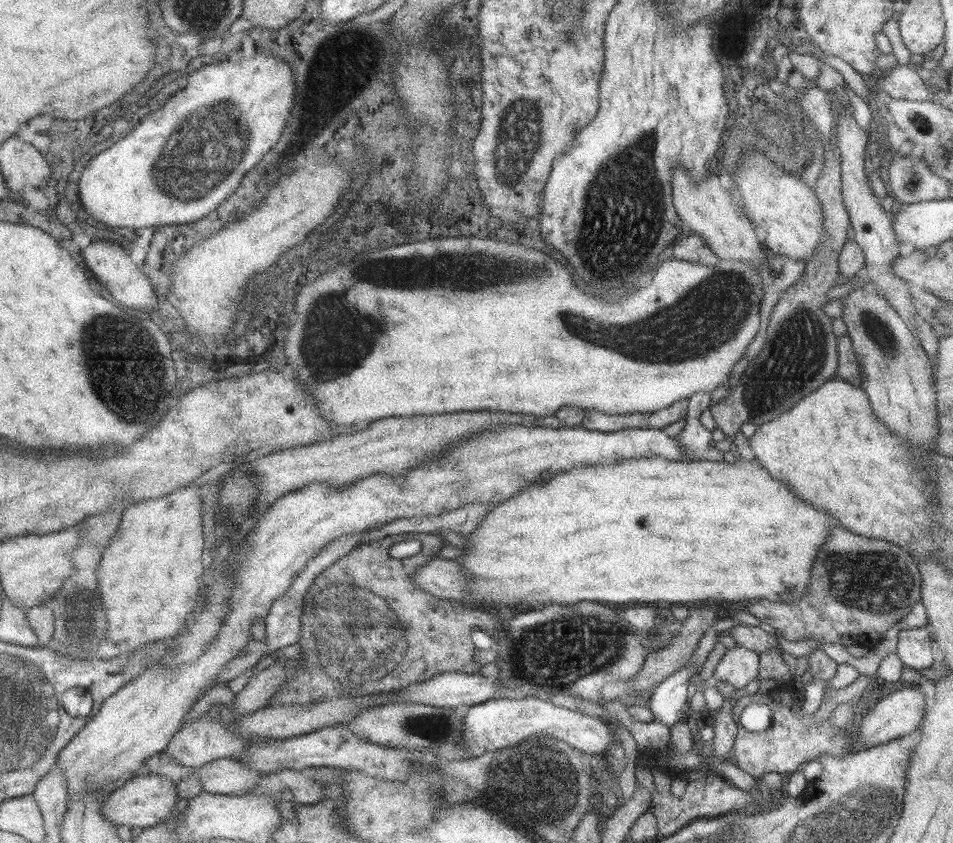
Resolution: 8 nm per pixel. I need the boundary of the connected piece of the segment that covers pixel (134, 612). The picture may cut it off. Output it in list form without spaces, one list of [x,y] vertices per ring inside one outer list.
[[[195,484],[170,492],[162,497],[143,500],[139,506],[126,508],[114,539],[104,551],[98,575],[102,597],[109,610],[107,637],[95,649],[93,657],[103,660],[130,656],[154,641],[171,642],[188,626],[191,613],[200,605],[200,593],[207,571],[206,538],[203,536],[204,502]]]

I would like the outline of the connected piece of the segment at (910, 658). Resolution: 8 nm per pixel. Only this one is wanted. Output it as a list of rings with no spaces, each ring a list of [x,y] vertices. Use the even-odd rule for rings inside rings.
[[[928,627],[900,630],[895,652],[903,667],[921,672],[936,665],[931,657],[931,641]]]

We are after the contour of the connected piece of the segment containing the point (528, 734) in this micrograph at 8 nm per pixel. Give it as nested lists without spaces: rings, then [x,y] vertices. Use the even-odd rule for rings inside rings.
[[[533,697],[521,700],[511,698],[489,700],[489,702],[483,702],[483,704],[473,706],[465,716],[465,725],[466,734],[464,734],[464,739],[466,742],[464,742],[464,753],[469,753],[470,758],[477,758],[486,752],[507,749],[509,746],[515,746],[516,744],[525,742],[529,738],[533,738],[533,736],[551,736],[551,738],[558,738],[578,748],[587,755],[603,753],[609,745],[617,741],[611,724],[586,716],[577,710],[563,708],[558,700],[545,701],[541,700],[541,698]]]

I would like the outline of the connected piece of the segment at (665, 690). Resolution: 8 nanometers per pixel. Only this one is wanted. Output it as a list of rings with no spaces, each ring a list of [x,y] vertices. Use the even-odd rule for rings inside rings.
[[[688,664],[679,671],[658,683],[649,695],[647,708],[653,715],[653,721],[671,727],[684,717],[684,703],[687,700],[687,687],[693,676],[701,671],[700,668],[690,670]]]

